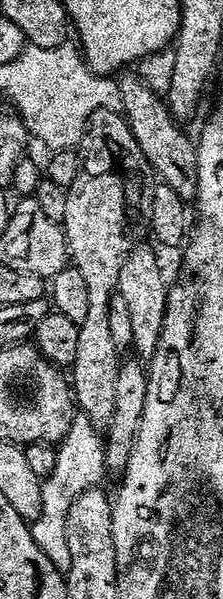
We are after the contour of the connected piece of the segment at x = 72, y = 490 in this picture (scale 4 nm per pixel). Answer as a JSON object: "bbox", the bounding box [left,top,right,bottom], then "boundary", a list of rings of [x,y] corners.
{"bbox":[29,414,105,573],"boundary":[[[82,414],[71,417],[71,425],[62,440],[55,448],[56,461],[53,472],[42,479],[41,486],[41,514],[30,521],[29,527],[33,534],[33,542],[58,572],[66,573],[69,570],[69,542],[65,539],[65,518],[69,518],[69,506],[73,506],[73,498],[81,494],[86,488],[102,485],[105,477],[103,462],[103,441],[97,434],[96,425],[89,422],[89,418]]]}

